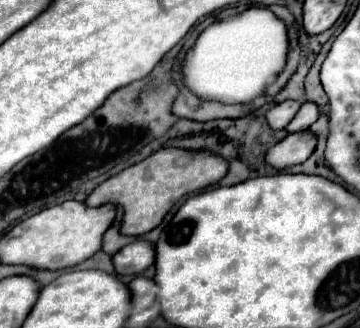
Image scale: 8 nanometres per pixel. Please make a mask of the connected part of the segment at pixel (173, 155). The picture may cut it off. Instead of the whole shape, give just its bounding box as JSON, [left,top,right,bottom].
[84,148,228,236]

